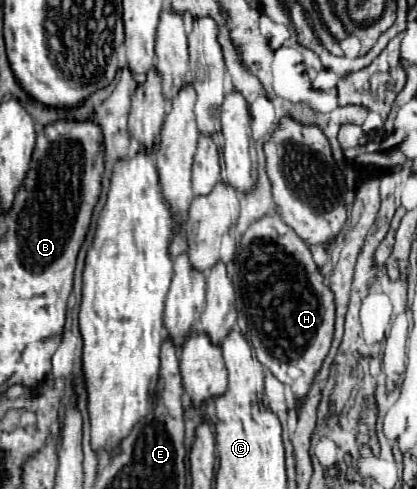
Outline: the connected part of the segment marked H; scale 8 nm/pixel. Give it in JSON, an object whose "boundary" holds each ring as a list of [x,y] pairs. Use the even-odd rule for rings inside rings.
{"boundary":[[[265,216],[249,226],[239,244],[237,264],[239,264],[239,286],[237,286],[239,328],[247,338],[247,342],[253,346],[257,360],[267,370],[271,370],[275,378],[291,386],[297,398],[303,398],[309,392],[309,386],[331,348],[333,322],[335,322],[333,292],[329,286],[323,284],[323,276],[317,264],[313,262],[307,244],[279,216]]]}

